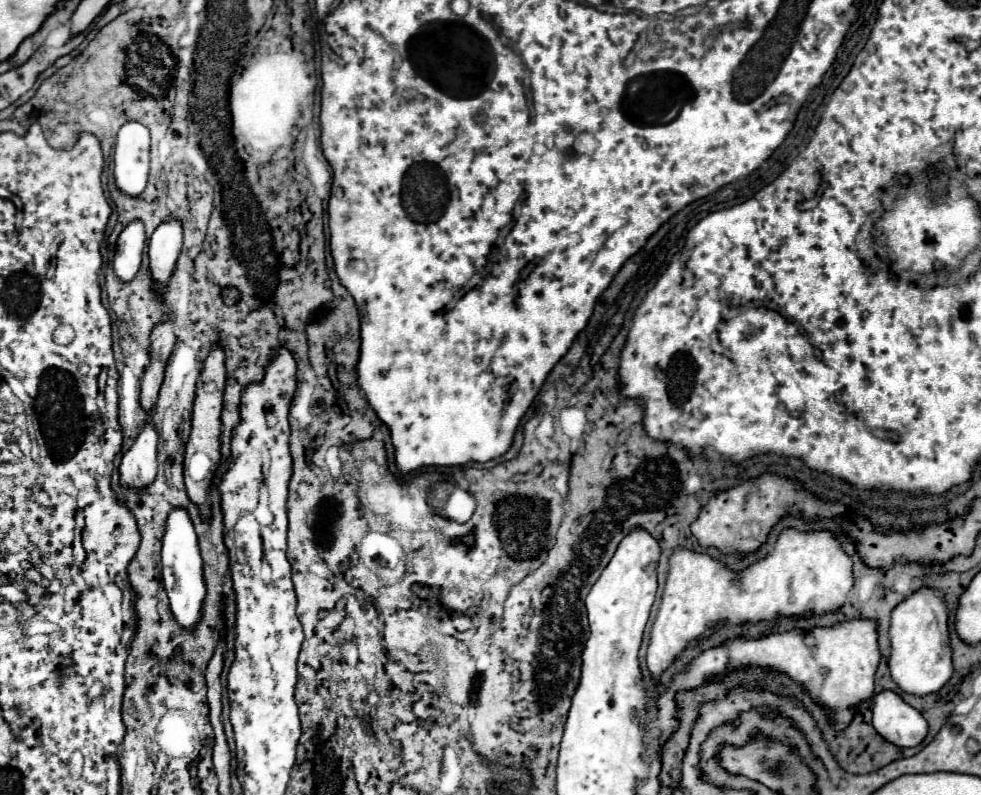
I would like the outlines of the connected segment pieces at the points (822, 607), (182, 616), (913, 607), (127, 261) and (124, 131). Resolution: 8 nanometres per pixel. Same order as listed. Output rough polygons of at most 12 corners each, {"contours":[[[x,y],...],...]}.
{"contours":[[[785,527],[743,571],[677,549],[651,629],[653,677],[719,621],[837,611],[853,561]],[[185,507],[167,515],[161,565],[171,611],[193,629],[205,583]],[[921,587],[891,613],[893,681],[913,695],[953,675],[947,601]],[[141,219],[131,221],[117,239],[115,275],[135,277],[145,247]],[[119,129],[117,187],[137,197],[149,173],[149,129]]]}

